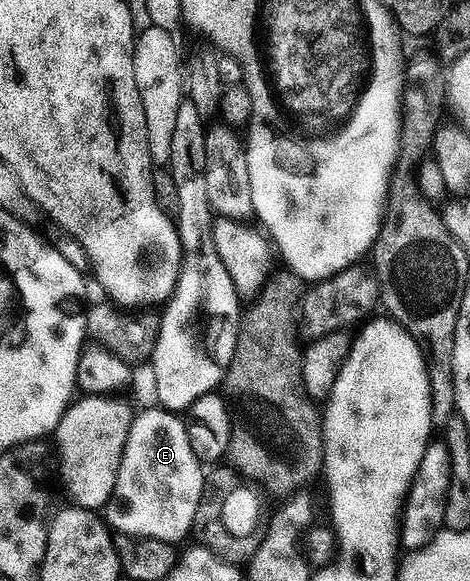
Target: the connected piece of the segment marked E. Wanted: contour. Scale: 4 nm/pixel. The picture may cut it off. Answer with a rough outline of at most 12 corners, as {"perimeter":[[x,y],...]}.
{"perimeter":[[134,414],[106,524],[173,545],[205,469],[180,414]]}

